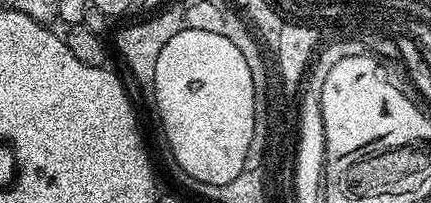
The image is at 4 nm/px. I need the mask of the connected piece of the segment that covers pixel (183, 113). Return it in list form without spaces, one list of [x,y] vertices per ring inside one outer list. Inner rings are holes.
[[[200,29],[176,33],[176,37],[172,37],[164,49],[160,49],[160,57],[156,57],[152,98],[162,118],[165,146],[189,176],[208,185],[228,185],[228,181],[244,174],[244,157],[252,144],[256,114],[254,94],[256,88],[248,61],[244,61],[244,53],[240,53],[233,39],[225,33],[208,33]]]

